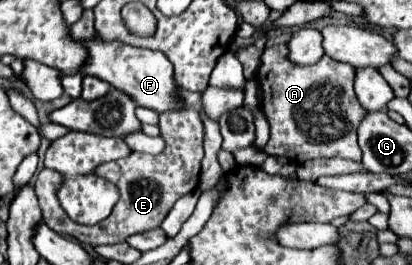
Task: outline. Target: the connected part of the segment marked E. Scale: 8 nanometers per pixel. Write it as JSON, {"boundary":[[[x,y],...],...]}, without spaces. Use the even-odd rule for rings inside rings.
{"boundary":[[[183,109],[175,113],[163,113],[159,121],[159,129],[161,129],[161,137],[167,143],[161,155],[131,153],[121,161],[103,163],[93,171],[103,179],[113,179],[113,181],[117,179],[119,189],[123,189],[121,201],[115,205],[113,213],[97,225],[79,225],[73,219],[69,219],[57,199],[57,191],[63,185],[63,177],[57,171],[47,167],[39,171],[35,193],[39,197],[39,207],[43,211],[45,225],[57,233],[67,233],[85,245],[125,243],[131,235],[159,229],[169,209],[173,207],[173,203],[183,195],[195,191],[199,185],[199,171],[201,171],[201,159],[203,159],[203,123],[195,109]]]}

